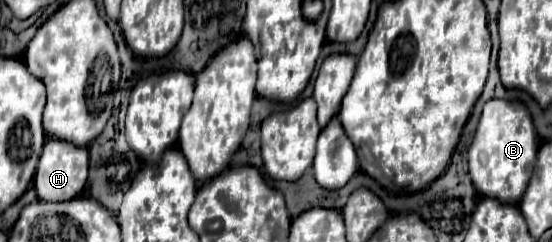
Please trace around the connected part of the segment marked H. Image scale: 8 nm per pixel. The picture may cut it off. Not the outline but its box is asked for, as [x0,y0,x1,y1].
[34,138,88,202]

